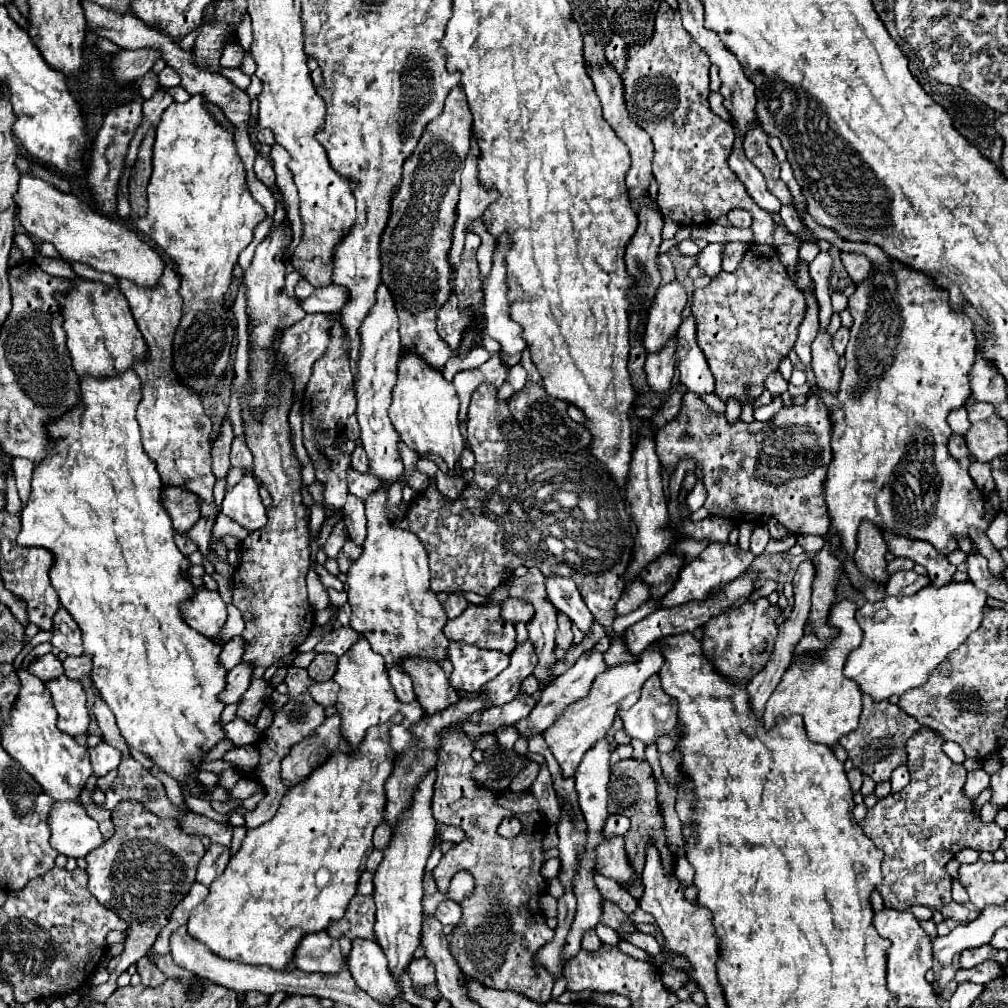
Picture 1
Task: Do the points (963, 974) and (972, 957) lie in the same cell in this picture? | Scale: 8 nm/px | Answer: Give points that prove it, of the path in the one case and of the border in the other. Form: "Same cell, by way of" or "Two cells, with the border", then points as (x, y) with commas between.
Two cells, with the border (960, 968), (972, 969), (978, 967), (980, 964), (983, 964), (985, 961), (988, 960), (994, 960), (994, 962), (1000, 962), (1003, 964)

